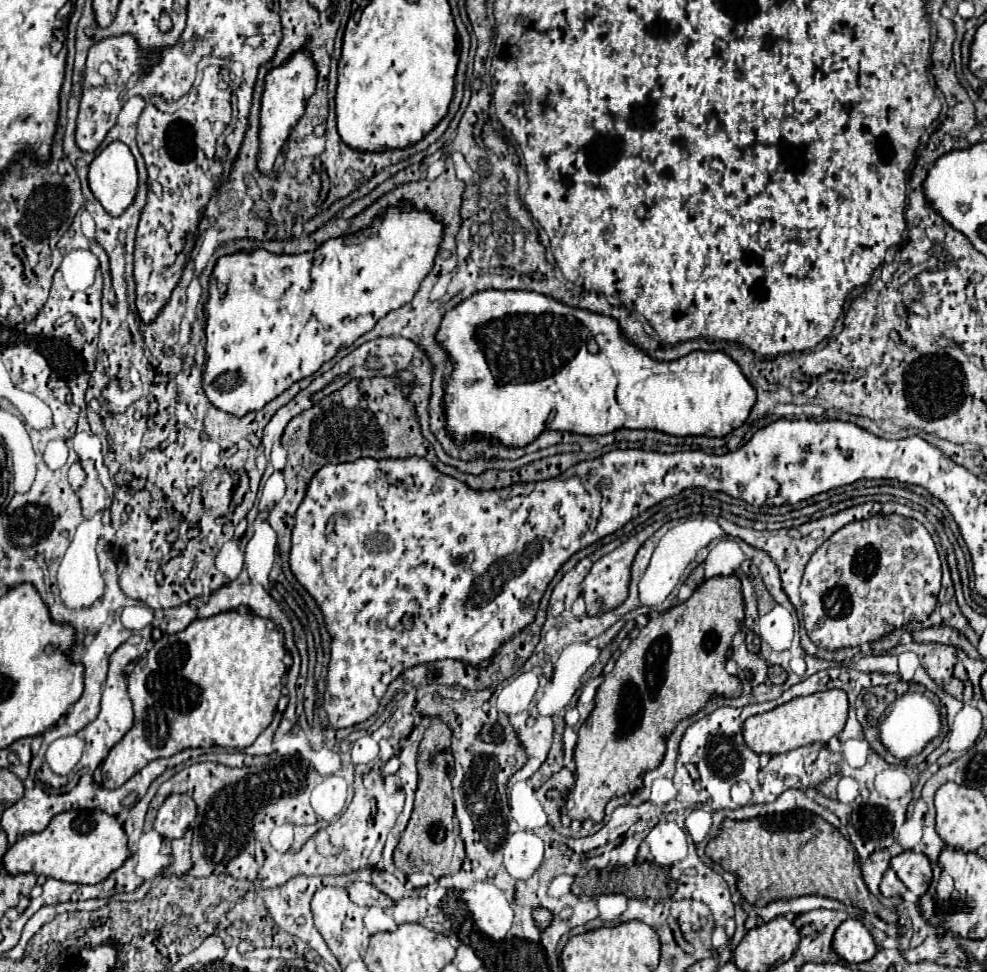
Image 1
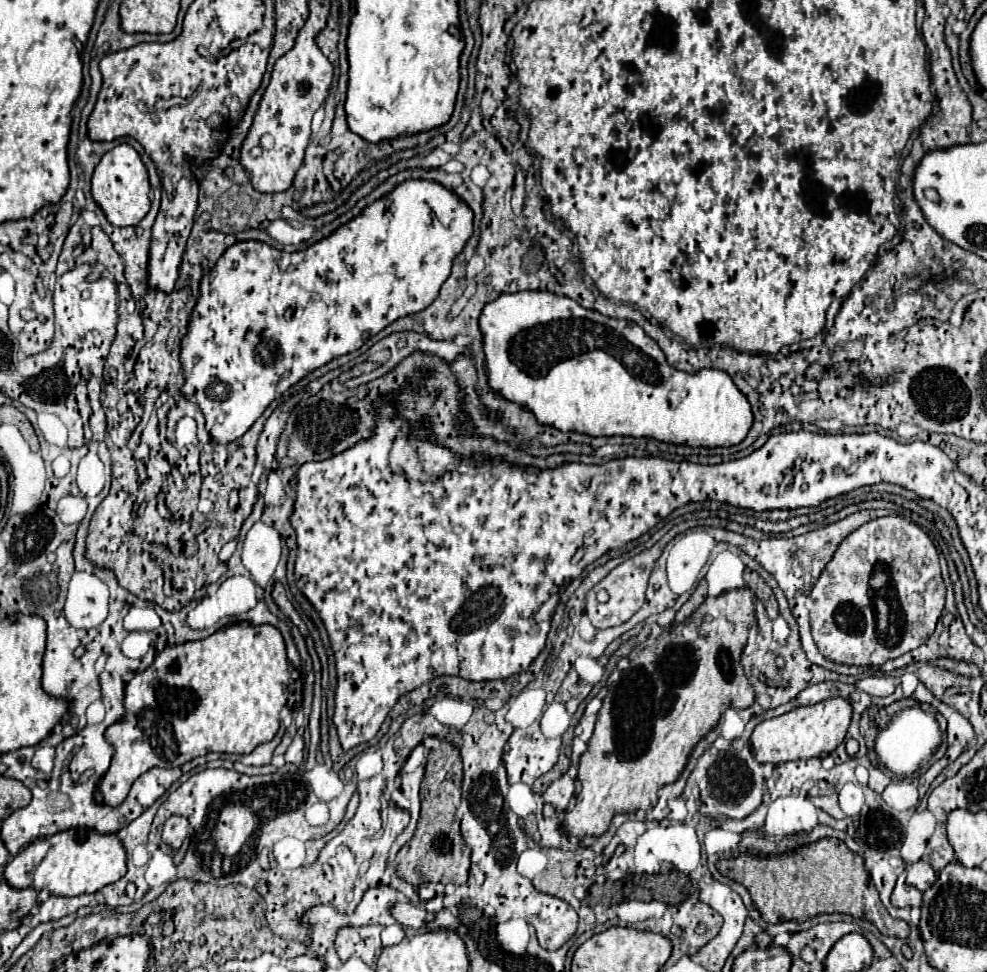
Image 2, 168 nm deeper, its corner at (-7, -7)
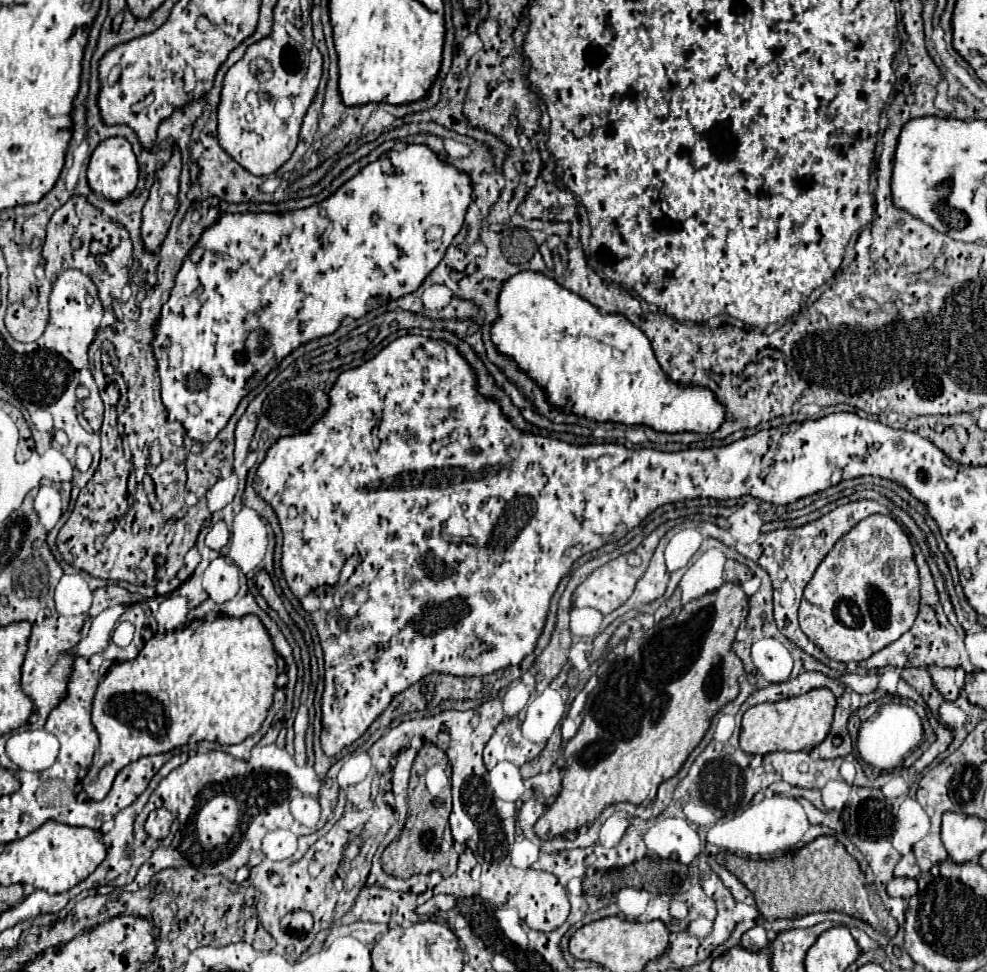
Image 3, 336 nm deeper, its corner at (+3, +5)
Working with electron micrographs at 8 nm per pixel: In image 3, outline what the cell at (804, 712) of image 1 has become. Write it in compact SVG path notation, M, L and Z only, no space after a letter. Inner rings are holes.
M812 689L798 697L750 707L742 717L740 749L748 755L766 755L772 751L812 751L830 731L834 705L836 699L830 689Z

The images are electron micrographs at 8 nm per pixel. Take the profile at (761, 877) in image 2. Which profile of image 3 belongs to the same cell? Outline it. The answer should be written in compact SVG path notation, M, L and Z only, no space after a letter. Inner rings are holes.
M818 837L800 851L792 851L780 859L752 861L734 853L724 853L720 863L750 889L760 915L768 921L804 917L816 911L838 911L862 919L882 935L894 937L898 931L898 921L885 909L876 890L866 883L858 861L836 837Z

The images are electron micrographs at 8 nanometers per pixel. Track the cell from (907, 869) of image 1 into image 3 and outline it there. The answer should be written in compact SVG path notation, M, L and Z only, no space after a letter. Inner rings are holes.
M914 853L904 855L904 857L898 861L896 869L894 869L894 877L918 877L918 875L920 875L920 867L918 867L918 863L916 863Z

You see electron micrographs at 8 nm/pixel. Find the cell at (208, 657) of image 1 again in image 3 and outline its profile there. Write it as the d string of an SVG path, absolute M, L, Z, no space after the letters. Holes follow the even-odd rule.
M244 615L240 619L234 619L234 617L216 617L214 621L202 621L202 623L192 623L184 629L176 629L174 631L166 632L166 635L154 635L150 641L146 641L146 645L142 647L142 651L138 653L136 659L132 661L124 661L124 663L114 663L108 673L104 675L104 679L100 681L98 689L96 689L96 695L94 695L94 701L92 701L92 723L100 735L100 747L94 755L94 763L92 767L88 769L84 781L82 781L82 789L84 793L88 795L88 799L94 799L94 801L102 801L110 787L112 787L112 781L116 777L116 773L126 767L128 763L140 759L140 757L146 757L146 755L156 755L156 753L168 753L180 745L186 745L186 743L198 743L198 741L218 741L220 745L236 745L236 743L242 743L246 737L254 735L264 719L266 719L266 713L268 709L272 707L272 695L276 691L276 651L272 647L272 639L268 635L268 631L264 629L264 625L260 623L260 619L256 619L256 615Z

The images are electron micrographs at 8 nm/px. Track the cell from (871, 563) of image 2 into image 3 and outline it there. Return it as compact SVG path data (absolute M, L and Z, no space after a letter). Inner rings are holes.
M870 515L860 521L844 539L840 539L826 559L816 569L814 577L804 589L800 603L800 627L806 637L830 659L848 663L864 661L886 645L902 637L918 615L918 569L912 555L912 545L902 525L886 515Z

